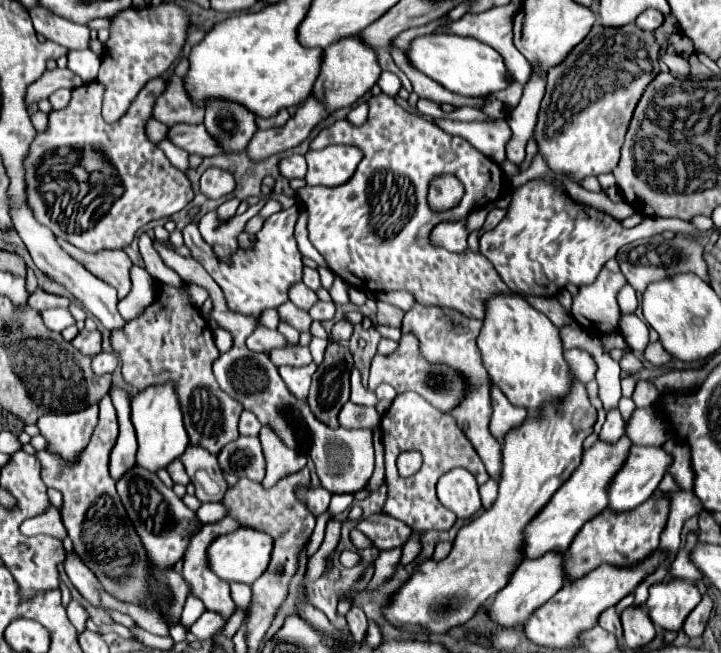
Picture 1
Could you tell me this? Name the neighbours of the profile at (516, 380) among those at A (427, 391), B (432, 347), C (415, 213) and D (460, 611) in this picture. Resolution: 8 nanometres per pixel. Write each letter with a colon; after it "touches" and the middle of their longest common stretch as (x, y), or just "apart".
A: apart
B: touches (480, 355)
C: touches (488, 298)
D: touches (570, 387)

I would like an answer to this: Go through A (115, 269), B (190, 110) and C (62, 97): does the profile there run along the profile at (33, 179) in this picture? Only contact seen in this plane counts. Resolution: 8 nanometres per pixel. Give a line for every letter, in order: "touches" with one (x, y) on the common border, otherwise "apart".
A: touches (84, 249)
B: touches (158, 97)
C: touches (67, 104)

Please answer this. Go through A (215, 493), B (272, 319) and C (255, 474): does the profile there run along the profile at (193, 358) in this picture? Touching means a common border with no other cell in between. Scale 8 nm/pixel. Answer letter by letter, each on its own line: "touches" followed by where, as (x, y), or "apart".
A: touches (203, 447)
B: apart
C: touches (227, 443)

